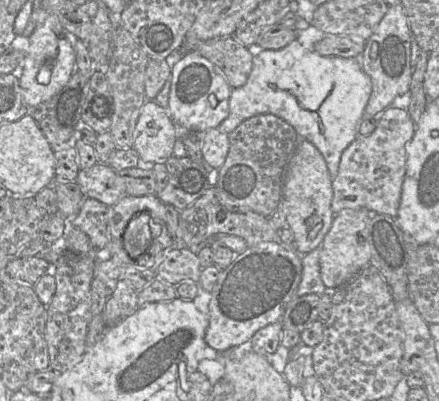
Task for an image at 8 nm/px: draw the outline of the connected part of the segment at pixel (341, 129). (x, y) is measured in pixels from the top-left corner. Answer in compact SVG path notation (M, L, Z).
M296 38L279 50L253 48L253 63L247 81L243 86L231 90L229 115L218 129L229 135L243 121L253 116L275 115L290 124L300 140L308 140L319 150L333 180L338 173L343 151L359 136L359 126L372 91L371 79L362 69L360 60L322 56L316 51L306 50Z

